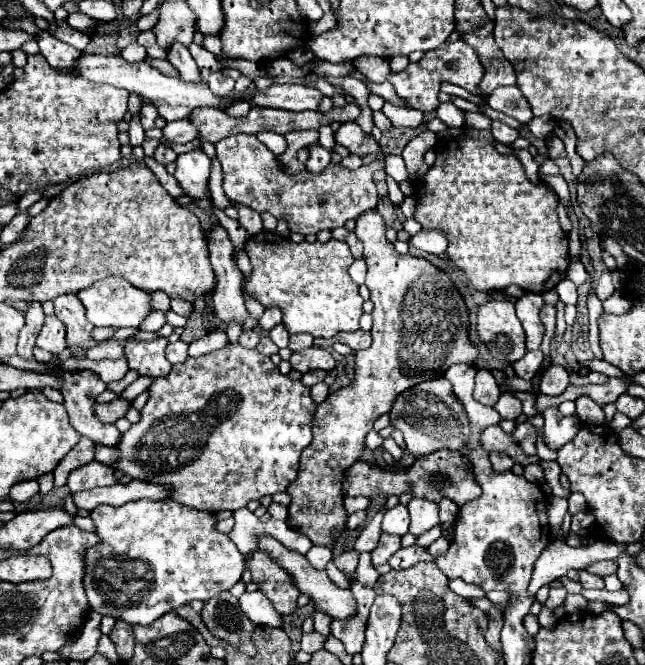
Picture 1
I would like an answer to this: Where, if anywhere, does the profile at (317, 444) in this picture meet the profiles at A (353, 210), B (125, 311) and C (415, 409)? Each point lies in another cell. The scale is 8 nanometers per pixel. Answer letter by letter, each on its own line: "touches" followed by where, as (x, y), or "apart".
A: touches (366, 211)
B: apart
C: touches (412, 387)

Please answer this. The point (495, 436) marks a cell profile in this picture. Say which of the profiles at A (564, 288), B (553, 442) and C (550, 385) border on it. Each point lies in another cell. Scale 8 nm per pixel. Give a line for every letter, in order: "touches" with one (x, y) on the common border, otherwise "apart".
A: apart
B: apart
C: apart

